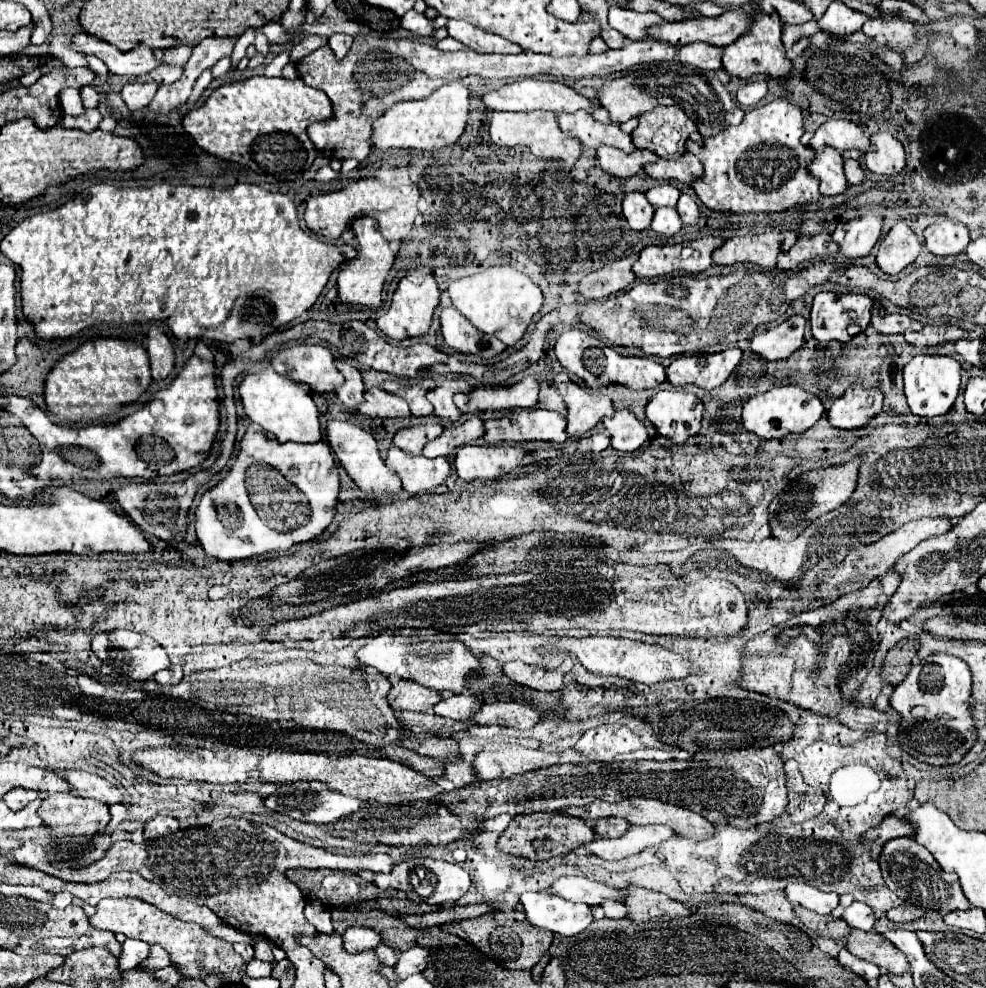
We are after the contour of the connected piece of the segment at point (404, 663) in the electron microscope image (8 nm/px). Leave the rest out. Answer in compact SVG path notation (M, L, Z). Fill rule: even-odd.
M381 636L381 642L367 644L357 650L357 658L367 664L377 668L381 674L397 674L399 678L419 682L427 688L433 690L451 690L453 694L463 694L467 690L467 676L471 672L479 672L481 664L479 660L471 654L471 650L459 642L459 640L445 640L445 642L407 642L405 638L393 638L393 636Z

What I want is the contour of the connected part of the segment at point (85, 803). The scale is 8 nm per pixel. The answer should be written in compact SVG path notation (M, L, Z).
M51 794L47 796L41 806L39 806L39 816L43 820L43 824L51 830L51 836L55 838L55 842L71 842L73 846L59 846L55 848L63 858L71 858L71 856L79 856L83 852L87 852L91 848L91 840L97 834L105 832L105 826L109 824L111 816L109 816L109 808L97 800L91 798L77 798L71 794Z

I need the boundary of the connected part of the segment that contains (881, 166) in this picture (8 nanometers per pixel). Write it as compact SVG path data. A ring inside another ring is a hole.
M887 132L871 136L873 152L867 152L865 164L869 172L879 176L897 176L905 168L905 152L899 140Z

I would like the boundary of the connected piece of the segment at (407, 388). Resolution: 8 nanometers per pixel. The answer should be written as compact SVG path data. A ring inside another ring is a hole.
M393 378L393 380L383 382L385 392L391 392L391 394L401 396L403 400L407 400L413 416L429 416L429 414L433 414L433 406L425 398L425 394L431 388L437 388L437 382L431 380L431 378L423 378L423 380L417 380L417 378L413 378L413 380Z

